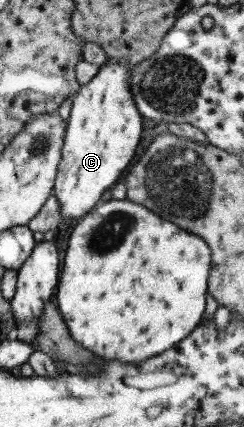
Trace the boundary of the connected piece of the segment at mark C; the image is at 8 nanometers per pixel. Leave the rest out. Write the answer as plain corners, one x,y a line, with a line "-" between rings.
107,60
73,97
52,190
62,221
79,220
96,208
97,200
131,163
143,128
128,89
131,68
124,61

